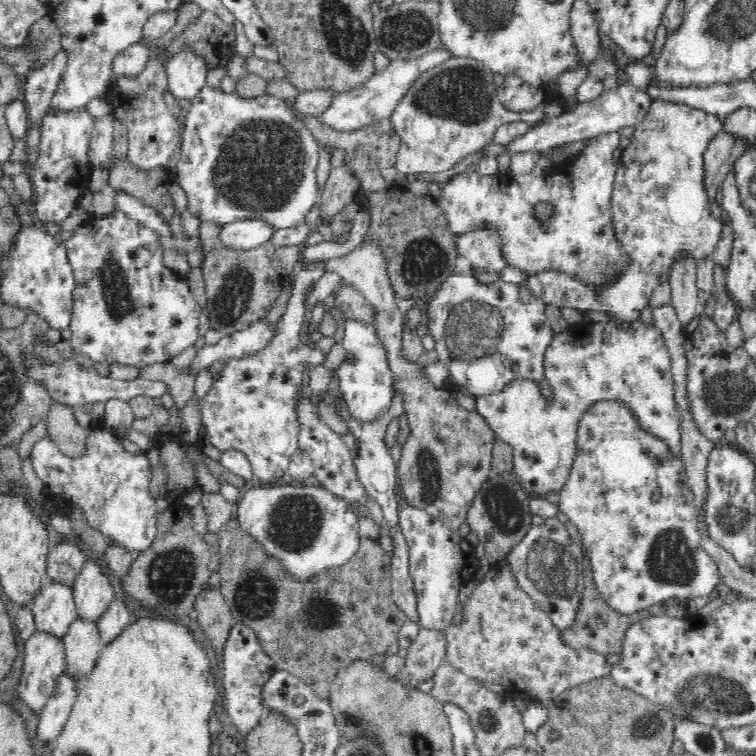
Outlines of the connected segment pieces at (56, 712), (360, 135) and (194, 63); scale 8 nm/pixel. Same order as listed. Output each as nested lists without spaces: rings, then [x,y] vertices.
[[[62,673],[57,680],[57,685],[52,696],[44,705],[40,713],[40,720],[36,724],[38,742],[50,742],[62,732],[64,723],[72,710],[78,684],[72,677]]]
[[[304,116],[300,121],[310,130],[318,143],[326,146],[325,151],[342,150],[342,166],[354,178],[362,178],[362,174],[370,174],[370,170],[386,170],[388,167],[395,167],[396,156],[399,152],[399,134],[395,132],[394,125],[391,124],[391,117],[378,118],[376,122],[366,122],[364,126],[358,126],[358,130],[346,130],[346,132],[336,131],[330,126],[326,126],[320,116]]]
[[[182,50],[182,54],[176,54],[165,68],[167,75],[163,83],[185,110],[207,85],[209,66],[192,50]]]

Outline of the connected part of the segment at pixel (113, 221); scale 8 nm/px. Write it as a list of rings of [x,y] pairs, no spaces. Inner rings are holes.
[[[121,210],[114,211],[111,215],[99,219],[90,219],[71,232],[71,237],[64,242],[67,250],[67,257],[73,268],[74,273],[74,290],[72,290],[73,306],[71,307],[69,328],[72,332],[71,346],[76,351],[82,352],[93,360],[94,364],[101,369],[111,364],[124,364],[124,366],[135,366],[139,370],[142,367],[154,364],[155,362],[168,362],[174,356],[178,356],[186,348],[193,346],[199,336],[199,322],[201,307],[194,300],[192,291],[188,288],[188,281],[180,275],[174,267],[162,262],[164,249],[157,238],[158,234],[151,228],[145,227],[138,221],[128,218]]]

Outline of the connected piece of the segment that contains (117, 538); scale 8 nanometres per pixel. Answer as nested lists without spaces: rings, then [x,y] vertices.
[[[110,399],[106,401],[104,416],[93,423],[93,431],[87,434],[85,443],[86,451],[80,451],[76,455],[68,455],[56,449],[50,438],[45,437],[38,440],[29,454],[32,458],[32,468],[36,472],[36,476],[44,482],[44,491],[48,499],[54,498],[58,503],[60,500],[66,501],[65,510],[78,506],[84,511],[86,522],[102,532],[110,544],[120,544],[126,549],[128,554],[144,554],[153,545],[157,536],[157,514],[156,502],[149,494],[151,479],[151,464],[145,456],[145,453],[133,455],[122,448],[122,440],[127,438],[128,432],[132,431],[132,422],[134,422],[135,414],[130,406],[129,401],[122,399]]]

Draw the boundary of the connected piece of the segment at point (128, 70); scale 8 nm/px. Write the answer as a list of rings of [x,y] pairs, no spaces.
[[[140,41],[132,47],[124,50],[114,58],[114,77],[134,77],[136,78],[145,68],[151,57],[162,54],[161,48],[150,49],[145,42]]]

